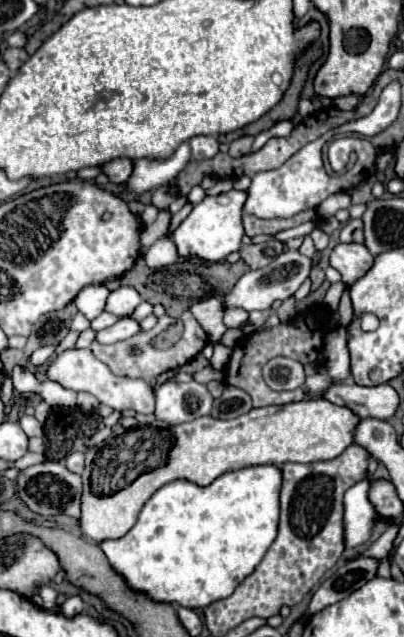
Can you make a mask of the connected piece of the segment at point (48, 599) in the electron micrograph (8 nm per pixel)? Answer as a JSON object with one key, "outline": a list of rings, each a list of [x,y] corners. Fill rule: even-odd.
{"outline":[[[49,585],[42,586],[39,591],[39,595],[43,600],[43,608],[49,610],[56,607],[57,592]]]}

